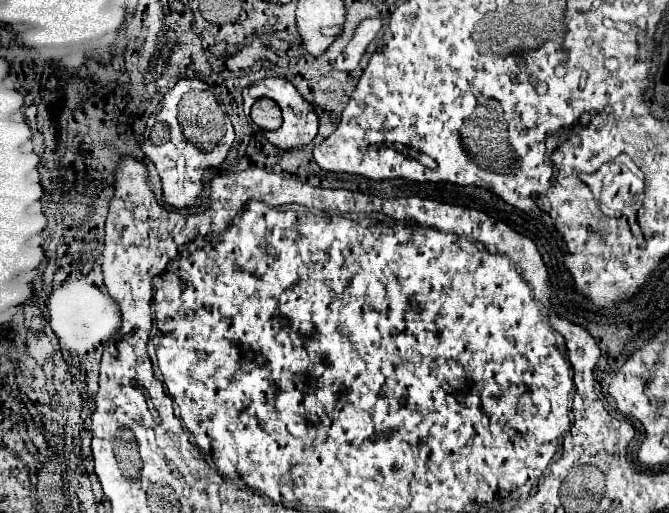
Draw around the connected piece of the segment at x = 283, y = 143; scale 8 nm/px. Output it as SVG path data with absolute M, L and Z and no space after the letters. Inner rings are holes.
M263 79L263 81L243 89L245 115L249 115L251 105L257 99L261 99L261 97L273 99L283 111L283 125L277 131L263 131L263 135L265 135L265 139L269 143L273 143L279 149L295 149L295 147L305 147L305 145L309 145L315 139L315 135L317 135L317 113L315 113L315 107L309 105L287 79Z

